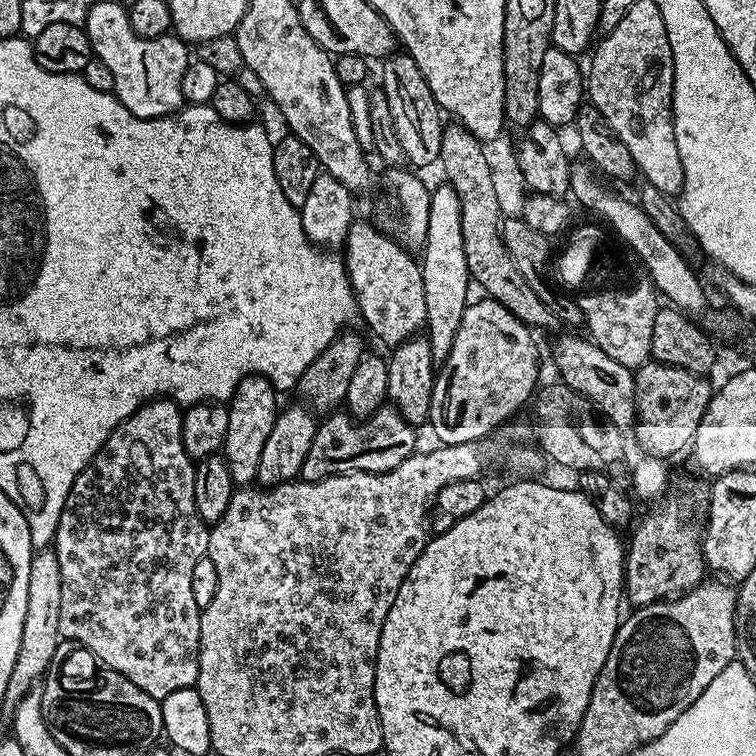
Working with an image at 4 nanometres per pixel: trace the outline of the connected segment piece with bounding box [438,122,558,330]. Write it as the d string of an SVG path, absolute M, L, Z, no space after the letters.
M459 122L449 123L442 134L442 150L438 168L444 171L443 179L454 190L458 198L458 206L462 214L462 247L466 250L466 266L468 275L485 288L487 295L498 301L520 321L533 330L557 327L556 316L534 294L534 290L522 278L518 266L514 266L514 258L510 258L510 250L506 250L504 239L500 233L502 215L500 216L500 196L496 193L496 180L492 177L492 164L484 153L485 145Z

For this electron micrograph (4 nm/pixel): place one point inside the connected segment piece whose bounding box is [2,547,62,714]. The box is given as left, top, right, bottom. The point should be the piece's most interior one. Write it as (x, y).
(40, 636)

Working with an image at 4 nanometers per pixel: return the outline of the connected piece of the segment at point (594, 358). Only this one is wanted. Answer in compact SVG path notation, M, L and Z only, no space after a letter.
M560 336L557 338L556 368L560 371L559 379L570 385L578 394L585 396L592 403L593 409L607 423L618 426L622 430L631 429L636 423L636 391L634 390L636 377L633 369L622 366L622 362L614 362L614 358L610 358L610 354L606 354L606 350L593 344L591 339L581 336Z

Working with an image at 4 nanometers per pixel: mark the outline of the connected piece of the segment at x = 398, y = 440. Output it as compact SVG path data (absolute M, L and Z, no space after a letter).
M381 406L373 416L357 418L337 410L331 414L325 415L316 425L314 442L310 442L310 454L306 454L306 462L302 462L302 470L299 479L318 482L331 476L341 476L347 472L389 472L394 470L406 458L410 458L413 452L417 451L416 444L417 429L402 418L396 409L391 406Z

